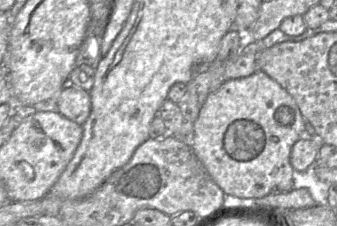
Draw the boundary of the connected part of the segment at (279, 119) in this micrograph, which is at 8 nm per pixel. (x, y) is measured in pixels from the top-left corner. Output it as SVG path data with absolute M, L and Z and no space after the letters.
M258 70L248 77L225 81L217 90L208 95L194 123L191 148L206 171L225 194L240 198L262 198L268 194L288 192L293 189L294 168L291 165L290 156L294 143L300 138L311 137L305 131L305 118L302 115L295 99L278 82L270 78L262 70Z

